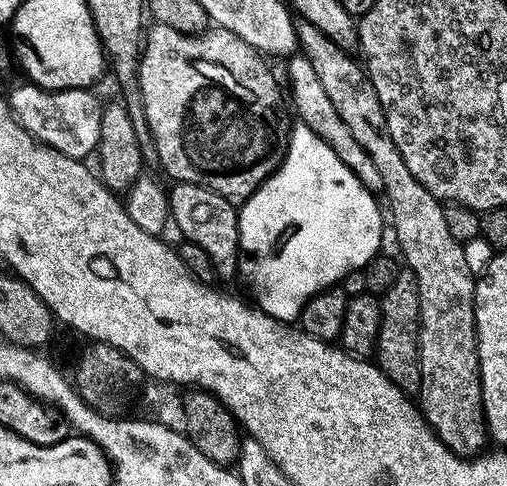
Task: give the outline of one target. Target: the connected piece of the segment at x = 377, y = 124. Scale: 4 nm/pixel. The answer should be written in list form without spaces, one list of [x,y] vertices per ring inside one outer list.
[[[300,22],[297,32],[302,54],[313,65],[313,73],[317,73],[329,101],[333,101],[333,109],[337,109],[337,117],[349,125],[353,141],[357,141],[357,145],[369,153],[379,174],[381,188],[387,194],[387,203],[395,214],[395,239],[403,250],[402,262],[414,277],[419,294],[421,381],[417,406],[437,438],[450,451],[456,455],[470,456],[482,448],[479,446],[483,439],[485,443],[485,424],[475,332],[477,279],[469,269],[469,261],[465,261],[463,244],[453,237],[453,233],[449,233],[449,225],[445,225],[444,204],[413,177],[401,153],[394,147],[384,127],[377,89],[373,89],[364,68],[347,59],[348,52],[313,25]]]

